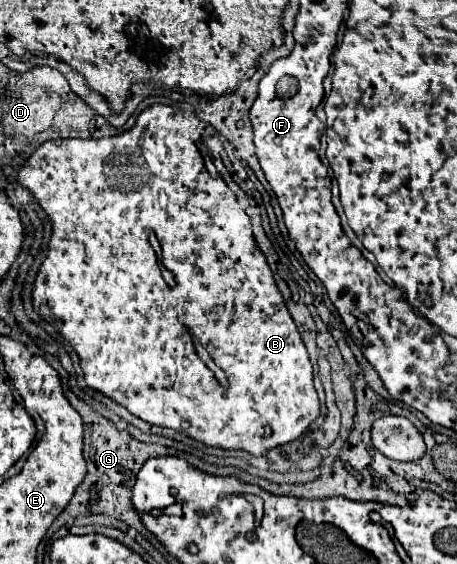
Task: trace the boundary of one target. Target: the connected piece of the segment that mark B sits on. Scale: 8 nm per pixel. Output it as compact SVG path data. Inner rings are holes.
M154 104L146 108L140 116L138 122L132 130L122 132L112 138L102 138L102 140L82 140L82 138L66 138L66 140L48 140L44 142L28 160L28 166L24 164L20 168L18 182L26 186L34 198L40 202L40 206L46 210L46 214L52 220L52 240L50 240L50 250L40 266L38 278L34 282L34 304L48 304L54 316L62 320L60 334L70 340L72 348L80 356L80 366L84 370L86 384L94 390L100 390L108 398L116 400L122 404L128 412L134 416L156 424L156 426L166 426L174 428L178 432L184 432L186 436L204 442L206 446L220 446L228 450L246 450L254 456L264 456L270 448L286 444L290 440L296 440L310 422L316 420L320 412L320 400L316 396L314 384L312 384L312 364L308 360L306 346L298 334L298 328L286 310L286 304L282 300L280 290L274 284L272 272L264 260L264 254L254 242L252 230L250 230L250 218L246 216L244 208L240 206L236 198L236 188L230 188L230 184L224 180L224 170L214 172L206 166L206 132L204 126L200 124L198 116L194 114L194 108L190 104L184 106L164 106L164 104ZM148 230L152 230L162 246L162 256L164 256L164 266L170 270L174 276L174 288L166 286L162 272L158 270L158 260L156 254L148 242ZM194 344L202 344L214 364L226 374L228 386L222 386L214 372L200 360Z

